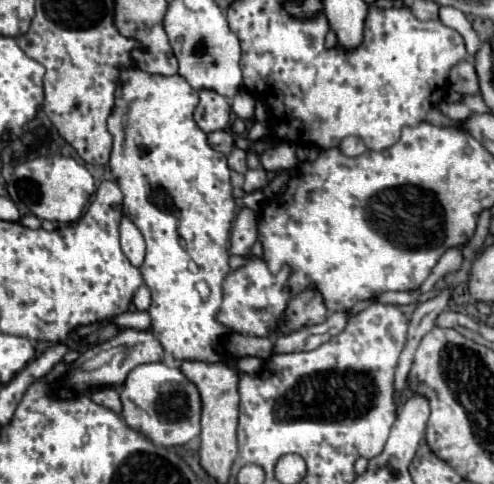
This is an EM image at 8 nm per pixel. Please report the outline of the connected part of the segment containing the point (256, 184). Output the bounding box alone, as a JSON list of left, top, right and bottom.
[242,168,268,194]

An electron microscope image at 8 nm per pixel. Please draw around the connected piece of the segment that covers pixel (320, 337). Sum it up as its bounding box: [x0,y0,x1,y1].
[274,312,348,352]

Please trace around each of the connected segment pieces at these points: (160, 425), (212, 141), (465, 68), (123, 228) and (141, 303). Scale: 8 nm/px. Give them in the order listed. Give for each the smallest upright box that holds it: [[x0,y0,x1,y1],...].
[[120,362,200,446],[208,130,234,154],[450,60,478,94],[120,216,144,266],[134,284,150,310]]

